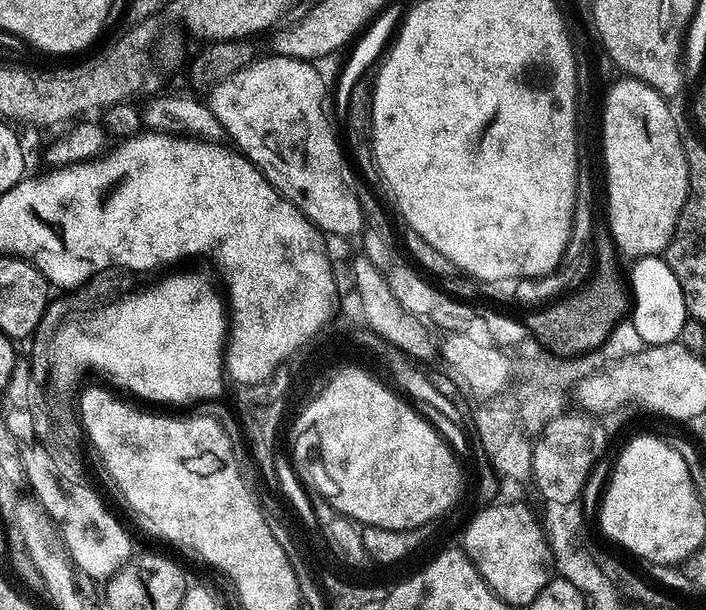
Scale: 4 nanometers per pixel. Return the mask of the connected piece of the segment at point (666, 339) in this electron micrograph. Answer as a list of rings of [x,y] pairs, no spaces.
[[[641,256],[633,264],[636,264],[632,276],[630,272],[630,296],[634,301],[630,319],[633,326],[648,346],[679,341],[679,332],[690,317],[682,286],[678,286],[678,278],[674,278],[674,270],[670,270],[667,260],[660,256]]]

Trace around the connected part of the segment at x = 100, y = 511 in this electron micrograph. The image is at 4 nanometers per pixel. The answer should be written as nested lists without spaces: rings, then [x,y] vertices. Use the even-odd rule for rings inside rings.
[[[17,359],[12,365],[12,373],[8,384],[2,389],[4,396],[4,412],[2,418],[6,426],[10,426],[10,434],[18,442],[18,454],[22,456],[22,466],[26,466],[27,487],[32,487],[38,503],[44,512],[60,527],[60,536],[64,539],[63,547],[70,557],[71,563],[79,567],[88,576],[101,582],[107,581],[127,560],[132,559],[134,549],[128,532],[116,521],[116,516],[107,508],[105,499],[93,494],[83,482],[72,484],[67,481],[60,468],[52,462],[52,458],[40,448],[40,442],[34,438],[34,430],[28,425],[32,419],[29,381],[29,361]]]

